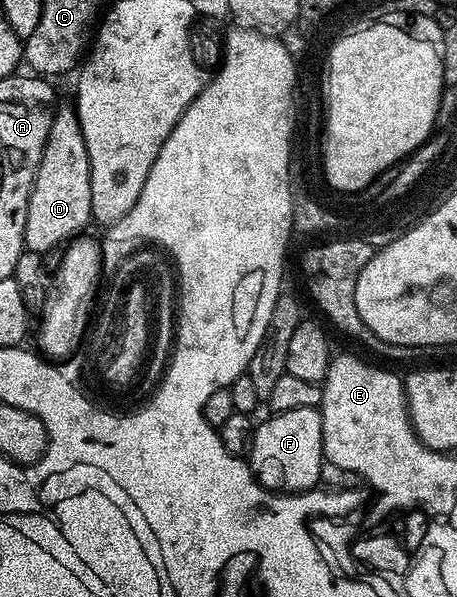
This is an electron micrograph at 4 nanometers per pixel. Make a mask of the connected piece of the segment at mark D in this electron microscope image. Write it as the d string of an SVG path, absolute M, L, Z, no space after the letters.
M60 106L53 117L49 137L43 146L41 165L29 197L23 245L26 250L47 253L58 243L78 236L91 217L91 162L74 106Z

